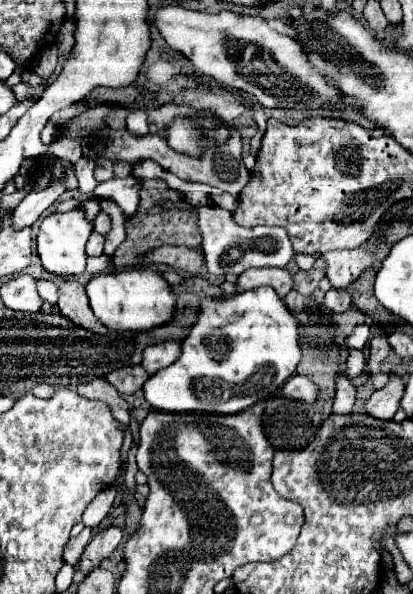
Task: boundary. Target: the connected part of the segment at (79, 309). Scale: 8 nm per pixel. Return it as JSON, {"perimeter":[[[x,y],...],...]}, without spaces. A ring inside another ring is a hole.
{"perimeter":[[[65,281],[59,287],[59,303],[57,305],[59,305],[61,315],[71,319],[75,325],[89,329],[91,333],[101,333],[101,335],[107,333],[103,323],[99,323],[99,319],[95,319],[95,315],[91,315],[85,287],[79,281]]]}

